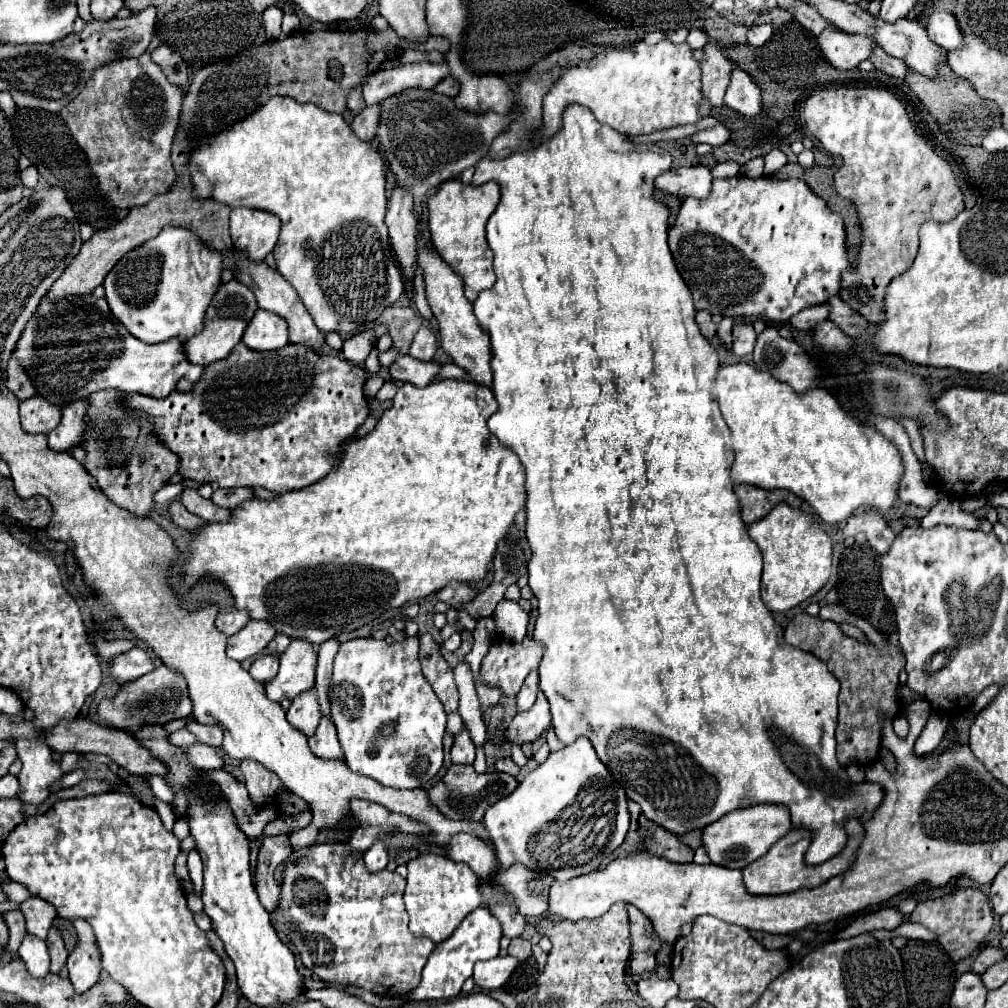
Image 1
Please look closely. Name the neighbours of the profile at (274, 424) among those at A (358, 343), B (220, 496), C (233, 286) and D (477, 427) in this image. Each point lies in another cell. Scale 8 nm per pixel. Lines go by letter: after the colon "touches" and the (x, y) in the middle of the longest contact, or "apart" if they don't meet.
A: touches (349, 360)
B: touches (237, 486)
C: touches (224, 357)
D: touches (322, 477)

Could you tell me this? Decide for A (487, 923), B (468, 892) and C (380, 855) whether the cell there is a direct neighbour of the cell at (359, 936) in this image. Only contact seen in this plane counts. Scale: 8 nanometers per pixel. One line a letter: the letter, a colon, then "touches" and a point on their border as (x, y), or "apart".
A: touches (422, 971)
B: touches (408, 918)
C: touches (370, 871)

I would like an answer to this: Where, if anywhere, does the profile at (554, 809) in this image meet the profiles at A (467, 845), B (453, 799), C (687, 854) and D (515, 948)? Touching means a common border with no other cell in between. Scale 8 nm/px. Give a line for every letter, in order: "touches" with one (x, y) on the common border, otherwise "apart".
A: touches (496, 857)
B: touches (498, 801)
C: touches (624, 835)
D: apart

